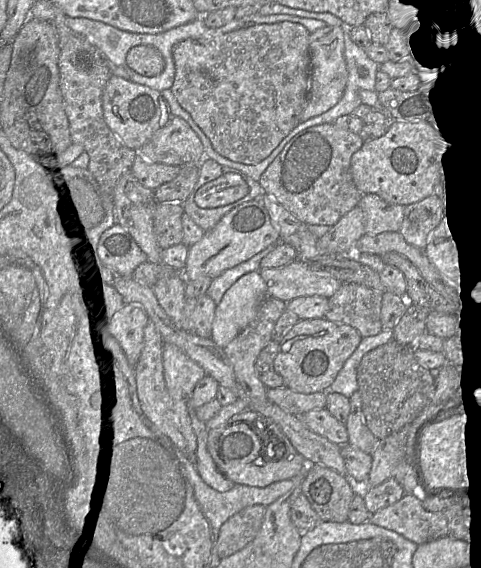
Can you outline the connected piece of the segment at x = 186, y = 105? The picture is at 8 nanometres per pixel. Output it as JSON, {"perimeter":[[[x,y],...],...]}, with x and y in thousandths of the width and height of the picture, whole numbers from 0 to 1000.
{"perimeter":[[[586,37],[543,42],[509,40],[503,51],[489,51],[476,58],[378,70],[360,85],[364,141],[353,157],[360,160],[374,185],[422,225],[457,269],[509,289],[534,289],[553,280],[617,218],[626,217],[622,215],[622,202],[638,183],[644,155],[644,65],[647,56],[630,42]]]}

